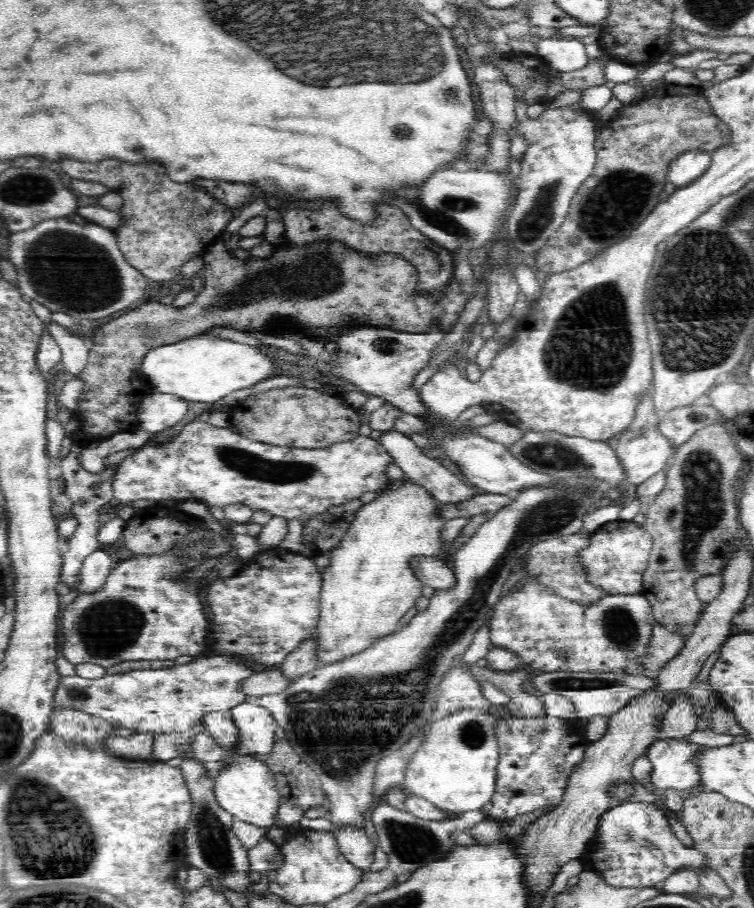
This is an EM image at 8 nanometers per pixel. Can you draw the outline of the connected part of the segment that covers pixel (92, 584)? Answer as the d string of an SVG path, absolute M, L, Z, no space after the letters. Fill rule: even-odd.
M100 548L90 554L84 561L80 572L80 585L78 586L79 595L92 594L102 590L102 586L108 580L108 574L112 572L114 562L109 552Z

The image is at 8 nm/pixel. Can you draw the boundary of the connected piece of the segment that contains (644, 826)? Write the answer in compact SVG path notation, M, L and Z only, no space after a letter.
M628 802L610 808L602 814L596 834L590 840L586 850L586 860L581 860L583 870L592 870L600 873L600 876L609 885L626 887L654 887L660 881L665 881L676 869L691 868L696 873L700 868L711 870L706 855L692 847L687 847L675 833L668 823L665 814L652 802Z

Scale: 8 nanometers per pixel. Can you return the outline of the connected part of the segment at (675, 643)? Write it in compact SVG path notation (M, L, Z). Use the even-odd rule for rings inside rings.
M654 624L652 636L645 655L639 658L639 664L649 674L656 674L674 658L685 644L688 634L667 630L662 624Z

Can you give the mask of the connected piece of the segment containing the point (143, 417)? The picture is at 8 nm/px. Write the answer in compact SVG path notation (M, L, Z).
M158 392L150 393L142 399L138 410L138 428L156 433L178 424L188 412L188 401L178 395Z

